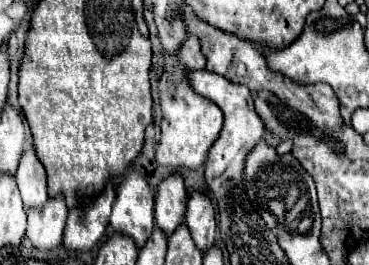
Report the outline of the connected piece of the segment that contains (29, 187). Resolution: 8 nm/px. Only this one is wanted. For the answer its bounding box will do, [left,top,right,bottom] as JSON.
[16,151,46,209]

